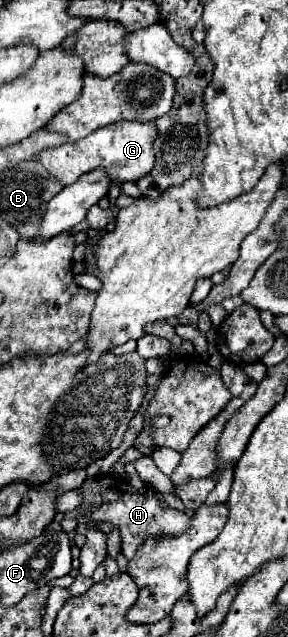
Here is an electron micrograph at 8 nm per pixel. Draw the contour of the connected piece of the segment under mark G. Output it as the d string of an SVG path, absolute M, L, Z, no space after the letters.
M117 122L105 128L99 128L97 132L89 134L85 140L67 142L57 148L43 150L37 156L37 162L41 162L49 176L53 176L63 186L73 184L79 176L103 168L111 180L111 186L123 184L123 182L137 182L153 168L153 140L157 136L155 122L141 124L141 122Z

